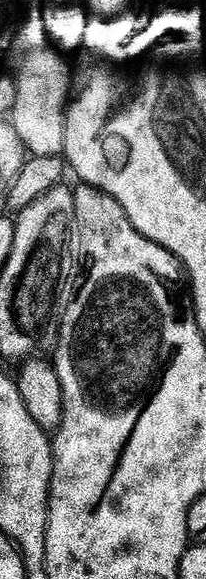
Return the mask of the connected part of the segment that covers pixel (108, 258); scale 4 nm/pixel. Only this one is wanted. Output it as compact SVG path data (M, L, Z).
M79 184L74 189L74 215L76 218L76 233L86 233L86 241L81 246L84 253L94 253L94 258L88 262L88 272L93 277L110 277L110 273L130 273L130 277L142 277L150 289L154 289L154 297L164 299L164 291L168 293L166 301L175 309L175 294L184 281L184 266L174 254L155 241L149 241L138 228L130 222L126 208L114 197L109 197L101 189L92 185Z

